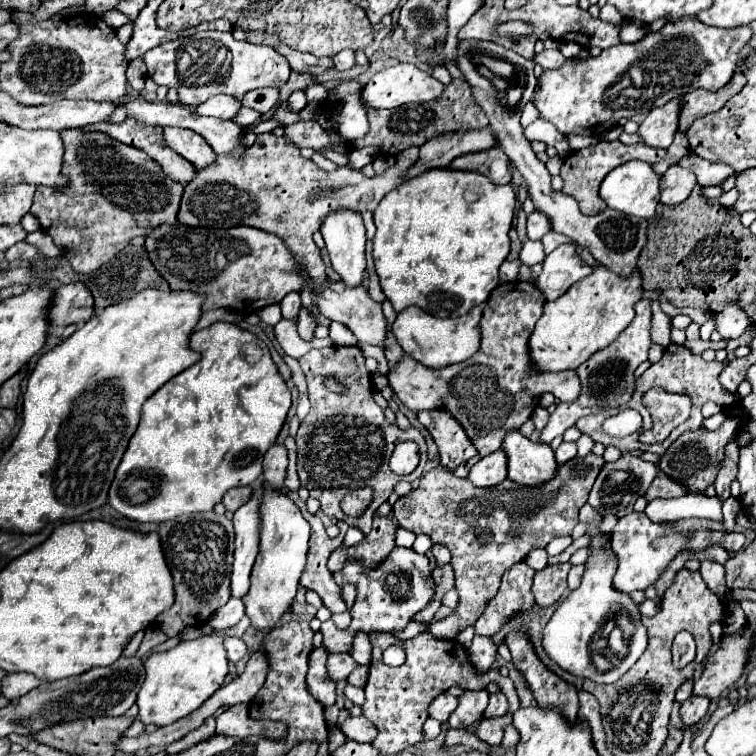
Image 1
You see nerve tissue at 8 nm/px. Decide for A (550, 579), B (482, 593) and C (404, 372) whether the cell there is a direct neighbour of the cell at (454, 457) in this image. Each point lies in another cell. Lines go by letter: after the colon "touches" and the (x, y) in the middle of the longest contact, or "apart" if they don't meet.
A: apart
B: touches (447, 468)
C: touches (456, 422)

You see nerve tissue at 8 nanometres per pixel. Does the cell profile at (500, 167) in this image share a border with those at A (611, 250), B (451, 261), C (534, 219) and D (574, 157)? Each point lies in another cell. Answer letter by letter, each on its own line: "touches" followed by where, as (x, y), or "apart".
A: touches (505, 154)
B: touches (480, 174)
C: apart
D: apart

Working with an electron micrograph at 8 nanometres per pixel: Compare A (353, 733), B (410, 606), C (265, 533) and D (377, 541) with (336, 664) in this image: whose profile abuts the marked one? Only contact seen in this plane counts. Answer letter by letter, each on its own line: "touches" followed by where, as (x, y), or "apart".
A: apart
B: touches (338, 652)
C: apart
D: apart

